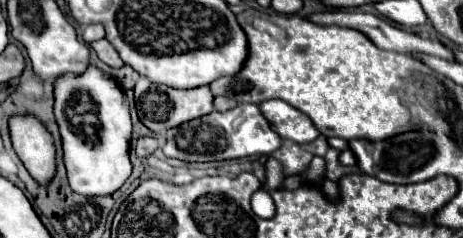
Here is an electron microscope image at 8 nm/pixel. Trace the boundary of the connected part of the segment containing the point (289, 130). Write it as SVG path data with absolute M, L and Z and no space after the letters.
M269 99L263 101L259 107L267 117L271 129L283 139L291 139L299 145L307 145L319 137L319 131L309 121L309 117L305 113L299 113L295 107L287 105L285 101Z

